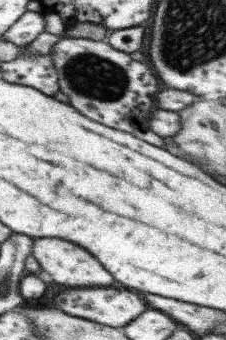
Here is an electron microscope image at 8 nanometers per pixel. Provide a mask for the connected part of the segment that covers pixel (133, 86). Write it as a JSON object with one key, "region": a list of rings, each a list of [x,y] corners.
{"region":[[[64,37],[52,46],[48,57],[52,58],[52,67],[56,69],[59,91],[66,95],[68,105],[75,111],[96,123],[104,123],[106,127],[116,128],[118,131],[129,134],[140,129],[147,129],[148,118],[155,111],[154,100],[156,100],[157,92],[163,88],[150,67],[134,61],[128,53],[112,49],[104,40]]]}

